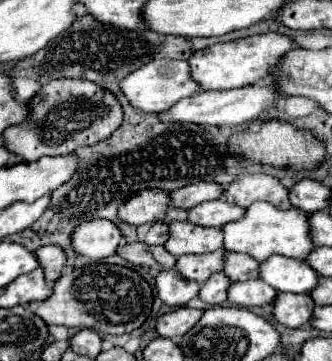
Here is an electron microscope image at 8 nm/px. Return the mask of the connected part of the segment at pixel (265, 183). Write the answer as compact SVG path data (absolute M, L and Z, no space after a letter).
M249 173L229 183L223 189L223 199L239 207L249 207L255 201L267 201L285 211L291 207L287 193L287 187L283 187L279 179L263 173Z

